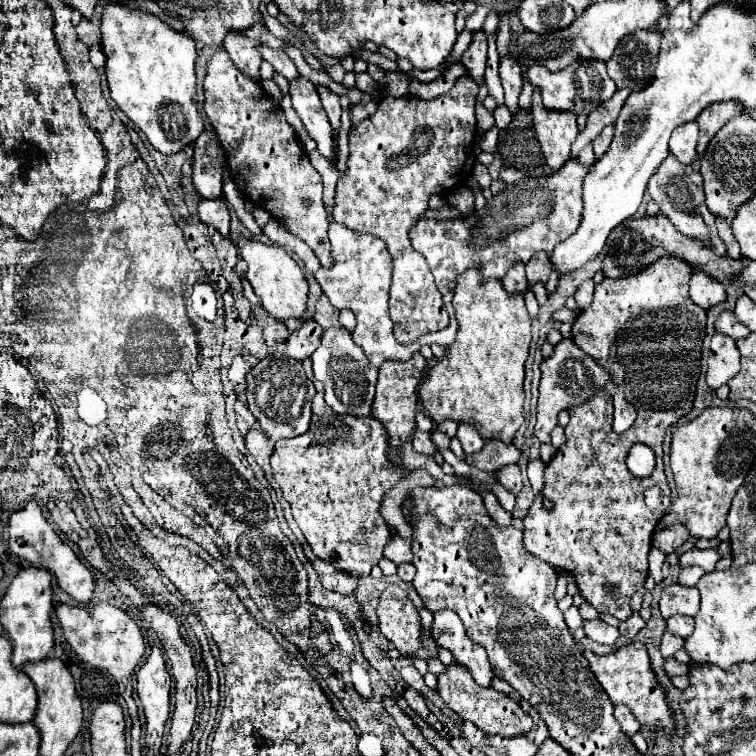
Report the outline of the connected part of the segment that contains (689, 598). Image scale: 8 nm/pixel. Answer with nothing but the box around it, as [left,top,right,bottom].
[660,584,698,618]

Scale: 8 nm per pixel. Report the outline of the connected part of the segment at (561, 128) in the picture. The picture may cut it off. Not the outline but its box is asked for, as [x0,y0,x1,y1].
[532,90,578,172]

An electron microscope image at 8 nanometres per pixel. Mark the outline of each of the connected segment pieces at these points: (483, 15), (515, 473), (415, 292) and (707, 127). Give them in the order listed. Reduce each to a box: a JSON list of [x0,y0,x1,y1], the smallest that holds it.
[[466,6,490,31],[496,464,522,494],[332,76,478,344],[698,100,740,156]]

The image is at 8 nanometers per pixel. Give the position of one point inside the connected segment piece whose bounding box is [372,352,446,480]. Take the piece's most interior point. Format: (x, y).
(395, 403)

